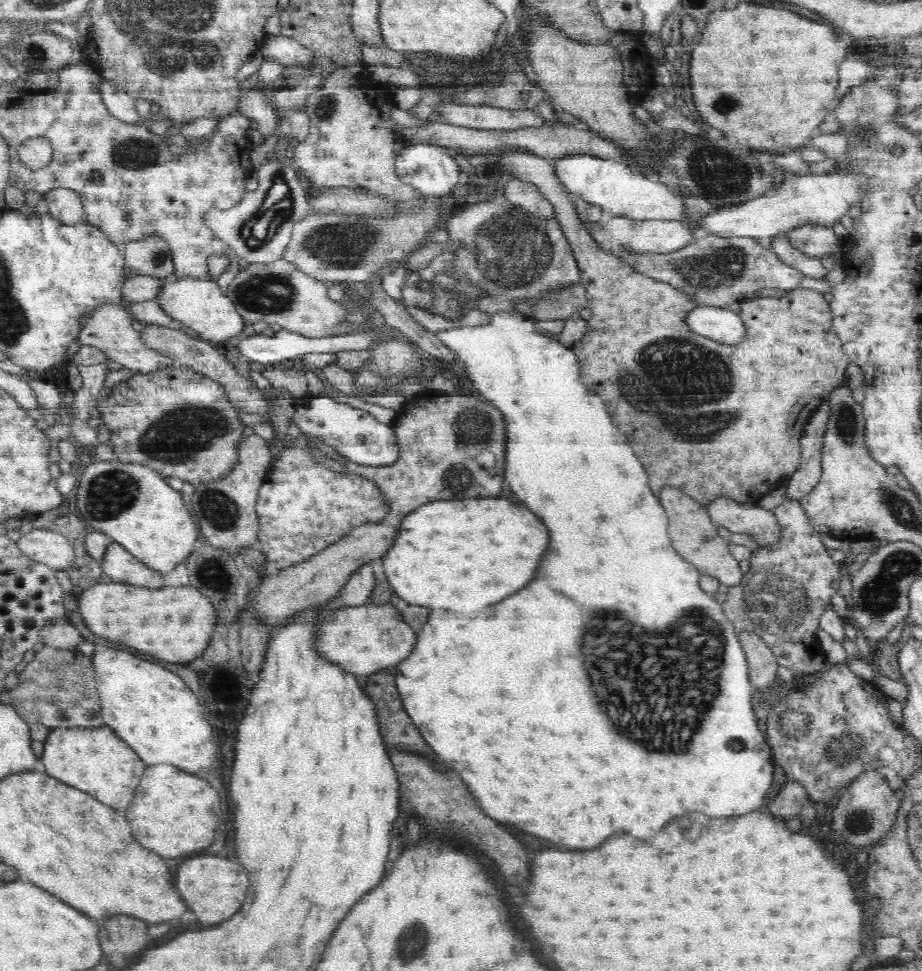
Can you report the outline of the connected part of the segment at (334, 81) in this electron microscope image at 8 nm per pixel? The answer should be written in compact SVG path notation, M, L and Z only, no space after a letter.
M338 68L329 73L316 92L308 96L306 105L302 108L308 114L310 121L308 136L294 148L286 150L286 157L293 159L293 165L298 169L299 174L304 174L307 180L319 187L359 188L398 203L425 198L413 187L413 184L400 180L395 171L397 154L394 151L394 144L402 139L398 130L399 124L391 114L396 107L393 93L387 85L362 78L348 69Z

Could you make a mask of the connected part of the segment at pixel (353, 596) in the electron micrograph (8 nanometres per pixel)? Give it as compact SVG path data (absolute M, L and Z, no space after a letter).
M371 563L363 564L350 575L339 595L329 603L329 608L354 607L366 604L376 583L374 567Z

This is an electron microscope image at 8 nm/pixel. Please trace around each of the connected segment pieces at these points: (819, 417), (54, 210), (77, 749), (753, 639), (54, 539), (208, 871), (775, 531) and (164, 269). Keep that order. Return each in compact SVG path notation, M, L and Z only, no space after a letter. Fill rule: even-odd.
M829 402L822 403L814 411L803 427L800 440L802 445L802 463L798 471L794 472L786 481L788 490L785 492L786 500L800 502L806 494L810 494L820 482L822 476L822 446L821 440L826 432L829 420Z
M52 188L44 195L49 214L62 224L76 224L86 220L82 199L77 192L66 188Z
M105 724L98 728L55 728L44 741L41 754L44 773L72 788L78 788L106 806L124 810L134 798L146 764L140 762L136 752L122 742Z
M742 630L737 635L746 655L750 684L756 690L768 687L777 678L780 668L774 652L758 635L750 631Z
M50 527L34 528L17 540L17 547L35 562L50 568L65 570L74 560L74 547L65 536Z
M198 856L190 858L178 868L176 876L178 892L182 894L188 908L206 924L216 924L220 920L228 920L234 916L244 904L244 896L248 890L248 874L242 866L220 858L220 856ZM236 884L236 886L234 886ZM236 888L236 892L232 892Z
M720 497L710 501L707 506L708 515L712 523L718 528L724 527L729 530L730 533L746 533L750 537L754 537L754 542L760 547L773 547L777 545L780 538L780 525L774 515L774 512L770 510L764 510L764 508L756 505L743 505L732 499L726 497Z
M157 234L124 243L121 249L125 257L125 264L131 268L133 275L165 279L174 272L168 243Z

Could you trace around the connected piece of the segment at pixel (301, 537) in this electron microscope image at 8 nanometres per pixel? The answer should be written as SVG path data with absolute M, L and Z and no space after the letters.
M317 439L313 440L319 443L318 445L314 445L314 448L317 448L319 450L315 449L313 451L311 448L306 448L304 450L288 449L280 453L280 456L278 456L278 460L275 460L271 464L269 472L267 474L267 478L262 483L262 486L258 489L258 496L255 504L256 514L259 520L257 547L259 547L260 551L265 555L273 571L293 567L294 565L308 560L311 556L314 556L314 554L318 554L318 552L322 552L324 548L328 548L328 546L332 546L332 544L338 542L340 538L344 538L344 536L346 536L346 534L348 534L350 530L353 530L353 528L360 526L360 524L382 522L382 520L386 520L386 516L388 516L388 513L390 512L390 503L388 503L388 499L384 497L382 491L378 489L378 485L372 482L372 480L368 478L363 478L362 476L357 476L356 474L352 473L340 474L340 472L326 469L324 465L320 465L320 462L318 460L320 458L327 458L327 454L324 453L325 445Z

